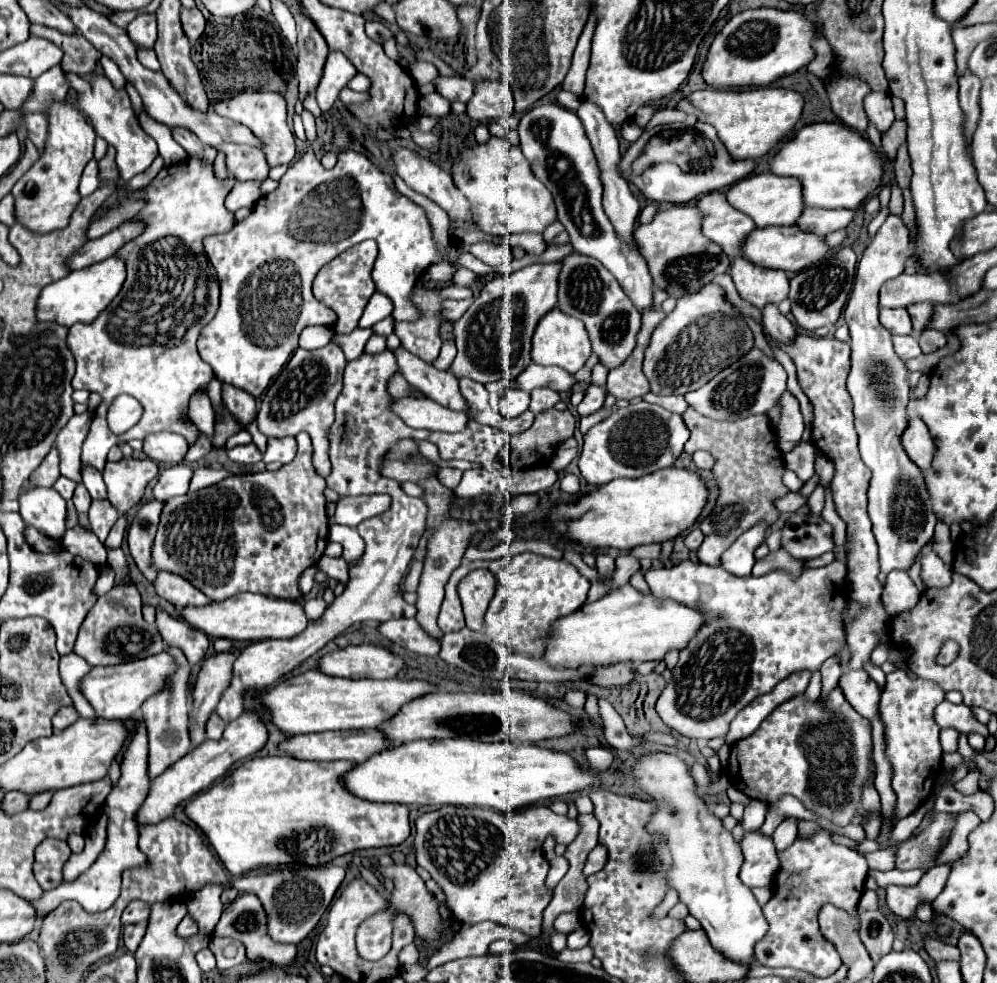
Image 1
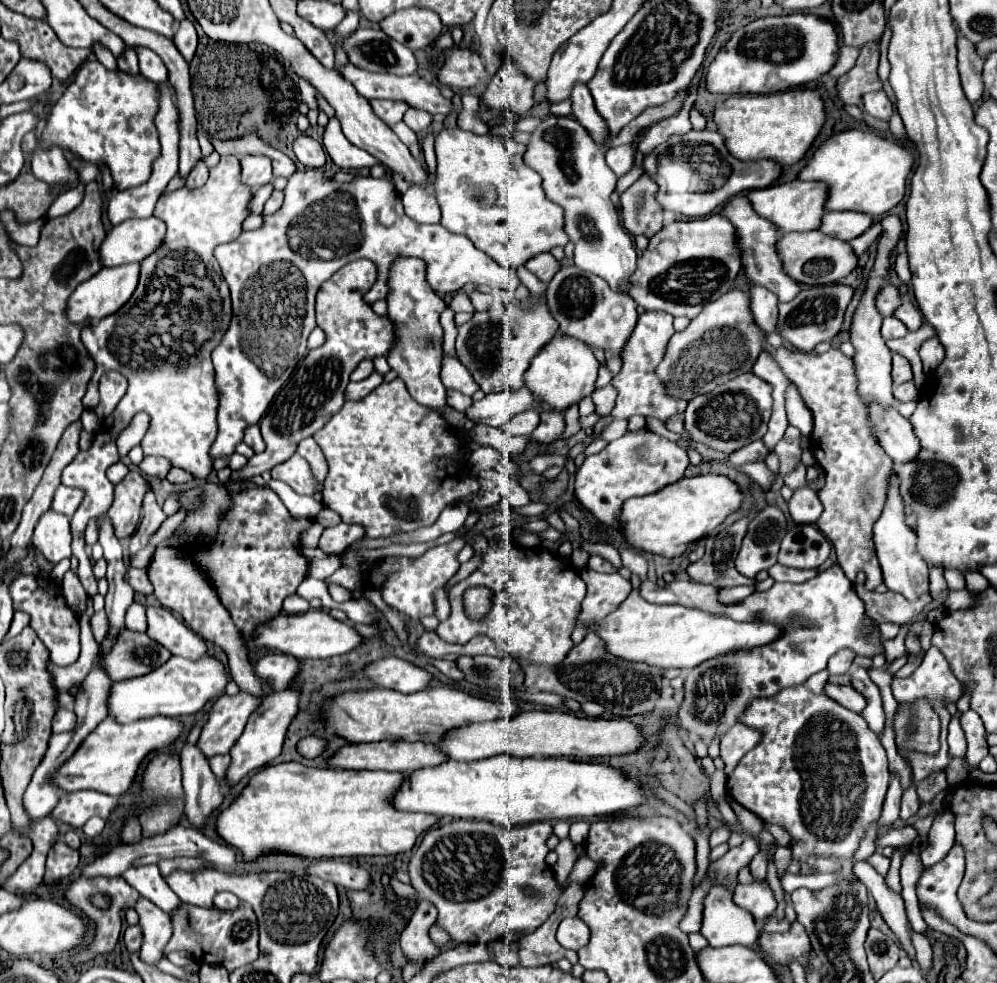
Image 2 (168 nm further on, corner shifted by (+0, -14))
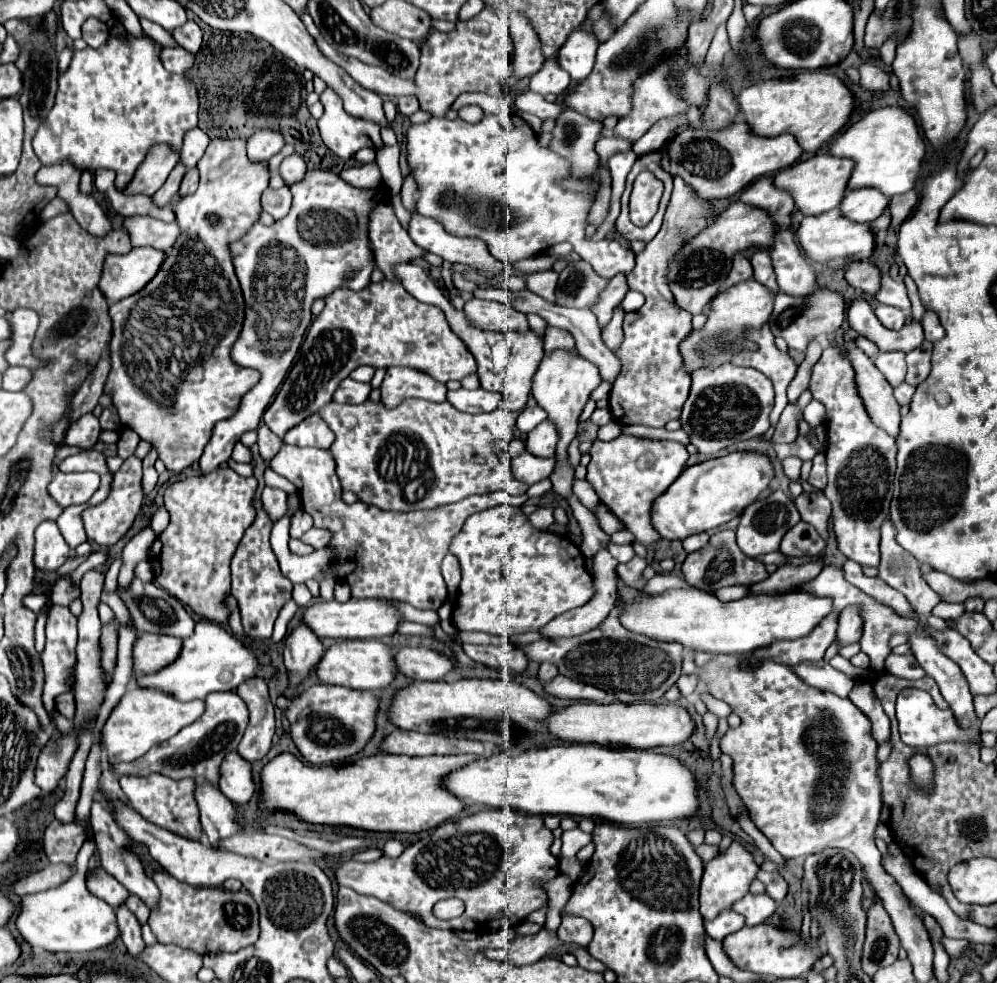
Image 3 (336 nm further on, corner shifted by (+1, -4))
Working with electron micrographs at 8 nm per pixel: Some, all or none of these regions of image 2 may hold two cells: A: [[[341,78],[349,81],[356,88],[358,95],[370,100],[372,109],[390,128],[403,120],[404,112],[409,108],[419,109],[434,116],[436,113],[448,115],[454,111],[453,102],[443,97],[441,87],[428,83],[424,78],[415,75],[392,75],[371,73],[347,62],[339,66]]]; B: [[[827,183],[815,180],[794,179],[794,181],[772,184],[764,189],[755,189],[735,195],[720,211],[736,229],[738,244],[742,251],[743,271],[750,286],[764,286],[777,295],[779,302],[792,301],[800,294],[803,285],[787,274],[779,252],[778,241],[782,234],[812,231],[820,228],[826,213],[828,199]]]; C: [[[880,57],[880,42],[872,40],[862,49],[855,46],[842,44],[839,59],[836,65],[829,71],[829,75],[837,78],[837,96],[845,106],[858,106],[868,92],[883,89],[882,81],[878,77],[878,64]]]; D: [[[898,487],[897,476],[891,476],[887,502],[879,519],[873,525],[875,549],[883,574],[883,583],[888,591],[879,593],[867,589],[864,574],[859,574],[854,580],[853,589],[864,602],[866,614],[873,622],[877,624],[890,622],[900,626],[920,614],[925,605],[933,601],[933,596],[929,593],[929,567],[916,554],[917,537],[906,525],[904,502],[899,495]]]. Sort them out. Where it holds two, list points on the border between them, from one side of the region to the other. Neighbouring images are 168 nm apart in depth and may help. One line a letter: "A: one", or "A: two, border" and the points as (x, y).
A: two, border (370, 100), (376, 98), (391, 99), (393, 101), (402, 101), (409, 107)
B: two, border (746, 193), (752, 207), (762, 216), (773, 222), (781, 234)
C: two, border (862, 49), (853, 66), (837, 78)
D: two, border (888, 590), (901, 594), (909, 601), (916, 601), (928, 592)

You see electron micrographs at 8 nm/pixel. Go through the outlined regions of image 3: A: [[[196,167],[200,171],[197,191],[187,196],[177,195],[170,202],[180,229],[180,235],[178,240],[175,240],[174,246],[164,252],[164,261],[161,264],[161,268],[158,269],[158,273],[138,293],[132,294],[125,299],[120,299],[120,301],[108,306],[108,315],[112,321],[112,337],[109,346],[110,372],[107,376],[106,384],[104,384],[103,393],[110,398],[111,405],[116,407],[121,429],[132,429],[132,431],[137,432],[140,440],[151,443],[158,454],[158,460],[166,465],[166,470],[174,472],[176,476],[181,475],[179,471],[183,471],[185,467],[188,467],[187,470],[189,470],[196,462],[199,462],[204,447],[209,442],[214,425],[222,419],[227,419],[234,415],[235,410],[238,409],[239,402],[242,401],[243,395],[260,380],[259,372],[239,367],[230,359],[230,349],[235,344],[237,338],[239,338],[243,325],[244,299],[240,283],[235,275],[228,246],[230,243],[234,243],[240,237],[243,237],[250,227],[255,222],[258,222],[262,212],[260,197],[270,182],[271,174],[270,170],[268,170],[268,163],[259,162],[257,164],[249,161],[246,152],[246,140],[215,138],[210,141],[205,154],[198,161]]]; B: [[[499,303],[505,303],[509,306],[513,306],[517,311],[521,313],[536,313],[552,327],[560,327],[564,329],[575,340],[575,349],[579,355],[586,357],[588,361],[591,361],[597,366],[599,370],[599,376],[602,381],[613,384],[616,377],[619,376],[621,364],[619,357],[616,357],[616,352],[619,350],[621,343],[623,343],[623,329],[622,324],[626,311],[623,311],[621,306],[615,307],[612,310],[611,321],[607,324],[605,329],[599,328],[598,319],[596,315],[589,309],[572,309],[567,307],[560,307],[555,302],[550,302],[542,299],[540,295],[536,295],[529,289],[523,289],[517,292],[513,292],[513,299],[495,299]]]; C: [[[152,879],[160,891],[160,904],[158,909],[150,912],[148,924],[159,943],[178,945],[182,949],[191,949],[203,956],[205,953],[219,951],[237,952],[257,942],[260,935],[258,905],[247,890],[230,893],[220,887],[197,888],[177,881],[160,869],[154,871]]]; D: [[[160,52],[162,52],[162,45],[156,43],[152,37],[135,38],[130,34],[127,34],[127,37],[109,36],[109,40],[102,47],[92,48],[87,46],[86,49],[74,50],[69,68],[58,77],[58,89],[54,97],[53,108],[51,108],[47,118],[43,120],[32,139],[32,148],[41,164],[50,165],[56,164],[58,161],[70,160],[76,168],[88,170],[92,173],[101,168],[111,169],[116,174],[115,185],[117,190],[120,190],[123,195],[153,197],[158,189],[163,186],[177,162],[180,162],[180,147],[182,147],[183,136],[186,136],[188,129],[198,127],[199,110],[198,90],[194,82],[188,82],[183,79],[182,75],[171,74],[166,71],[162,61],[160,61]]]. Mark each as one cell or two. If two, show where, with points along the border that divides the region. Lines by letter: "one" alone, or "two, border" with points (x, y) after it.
A: one
B: two, border (602, 330), (601, 337), (603, 342), (615, 352)
C: one
D: two, border (179, 150), (170, 147), (166, 143), (155, 144), (134, 170), (130, 181), (119, 189)

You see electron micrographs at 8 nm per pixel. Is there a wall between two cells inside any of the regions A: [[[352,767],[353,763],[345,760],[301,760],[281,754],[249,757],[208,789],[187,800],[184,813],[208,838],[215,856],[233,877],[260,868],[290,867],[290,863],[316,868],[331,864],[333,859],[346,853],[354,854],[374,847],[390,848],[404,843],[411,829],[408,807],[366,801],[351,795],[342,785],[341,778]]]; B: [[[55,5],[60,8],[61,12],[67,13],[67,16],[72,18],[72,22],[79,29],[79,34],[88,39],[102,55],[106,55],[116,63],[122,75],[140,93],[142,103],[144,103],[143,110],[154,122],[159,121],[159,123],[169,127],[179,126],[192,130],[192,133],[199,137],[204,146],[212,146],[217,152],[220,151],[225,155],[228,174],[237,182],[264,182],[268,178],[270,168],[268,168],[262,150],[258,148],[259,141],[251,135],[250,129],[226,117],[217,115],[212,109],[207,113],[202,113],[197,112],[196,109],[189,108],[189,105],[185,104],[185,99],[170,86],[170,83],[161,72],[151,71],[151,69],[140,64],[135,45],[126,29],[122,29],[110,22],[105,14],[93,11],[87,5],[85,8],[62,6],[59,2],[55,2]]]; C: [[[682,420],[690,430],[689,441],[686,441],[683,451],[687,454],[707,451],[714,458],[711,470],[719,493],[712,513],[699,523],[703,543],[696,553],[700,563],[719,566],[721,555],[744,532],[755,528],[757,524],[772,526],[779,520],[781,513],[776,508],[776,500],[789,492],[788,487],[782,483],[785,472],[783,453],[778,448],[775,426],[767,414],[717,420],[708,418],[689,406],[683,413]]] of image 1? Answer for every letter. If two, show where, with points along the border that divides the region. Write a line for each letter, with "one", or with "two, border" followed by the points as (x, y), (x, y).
A: one
B: two, border (214, 147), (223, 142), (244, 143), (257, 147)
C: one

